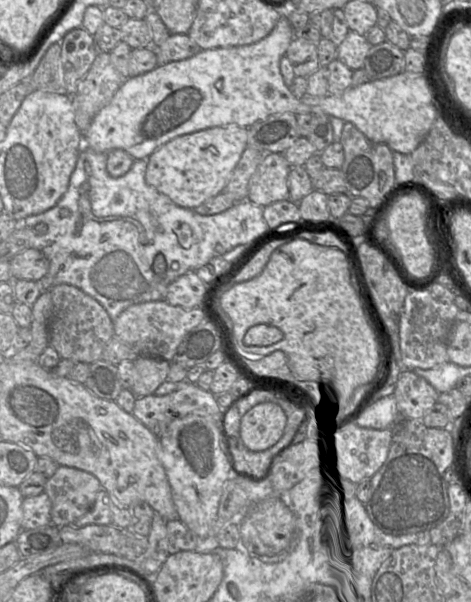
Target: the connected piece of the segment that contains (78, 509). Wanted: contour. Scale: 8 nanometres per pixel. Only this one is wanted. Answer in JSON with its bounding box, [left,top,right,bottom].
[45,466,101,528]

